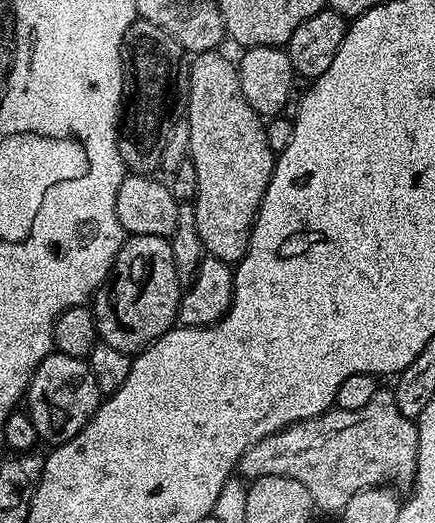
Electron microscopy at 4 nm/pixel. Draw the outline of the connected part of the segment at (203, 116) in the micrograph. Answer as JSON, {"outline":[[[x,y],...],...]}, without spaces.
{"outline":[[[219,50],[200,52],[190,61],[185,93],[185,104],[187,100],[185,123],[189,130],[187,143],[189,159],[197,170],[197,194],[193,201],[197,234],[201,238],[206,255],[221,258],[221,262],[234,266],[247,253],[251,241],[251,228],[255,224],[255,216],[259,212],[263,195],[271,181],[277,154],[267,141],[264,121],[253,110],[253,106],[245,102],[245,94],[241,94],[236,61],[222,56],[221,53]]]}

